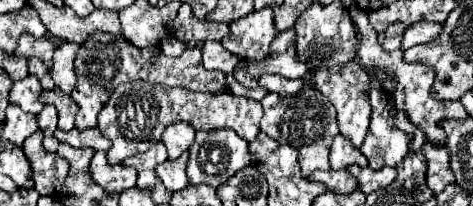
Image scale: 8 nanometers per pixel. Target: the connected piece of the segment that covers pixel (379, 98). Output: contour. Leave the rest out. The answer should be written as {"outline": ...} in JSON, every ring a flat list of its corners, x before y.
{"outline":[[368,69,370,73,370,131,360,147,360,151,366,155,368,165,372,169,382,169,382,167,396,167,406,155,408,155,408,143,410,143,410,135,400,131,394,123,394,115,396,115,396,107,394,107,394,87,396,87,396,79,390,77,384,69]]}

